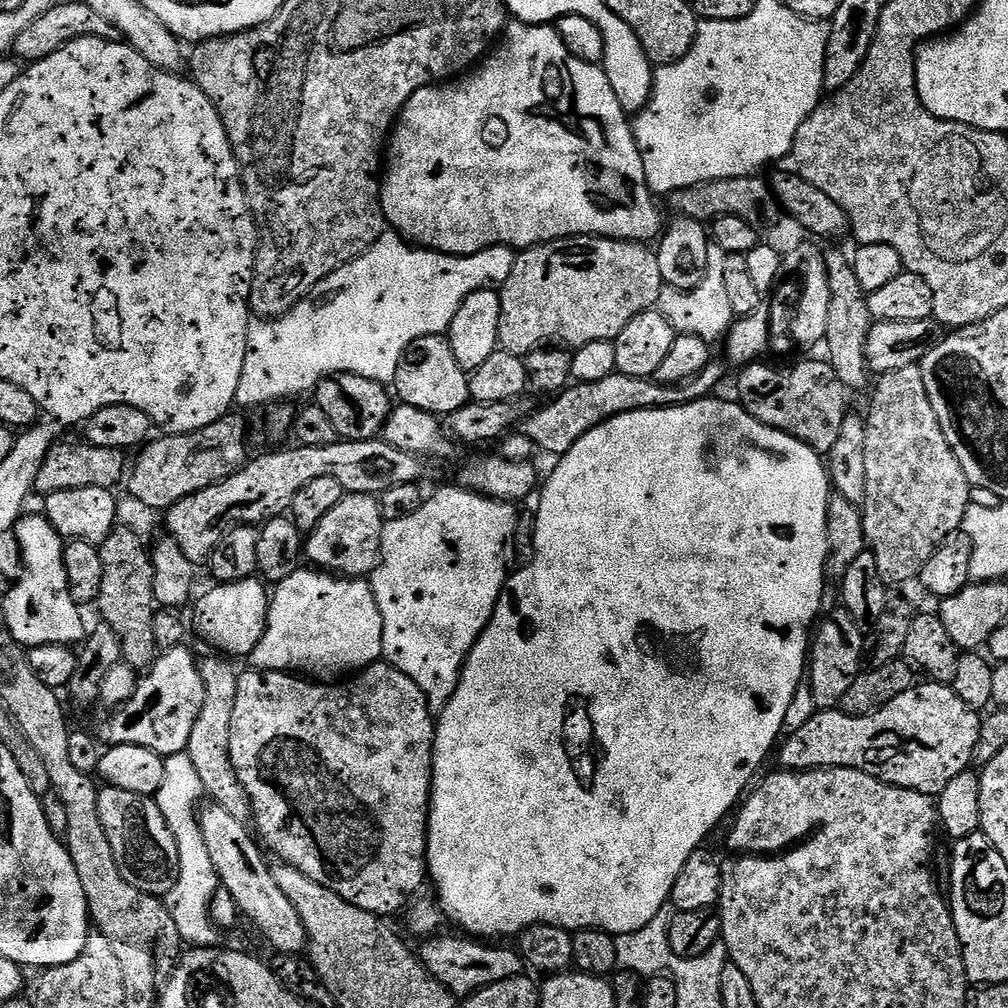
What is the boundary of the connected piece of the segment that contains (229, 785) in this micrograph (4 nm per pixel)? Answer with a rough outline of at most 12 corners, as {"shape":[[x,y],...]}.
{"shape":[[199,661],[206,686],[188,757],[209,801],[241,818],[248,795],[236,777],[230,722],[237,669]]}

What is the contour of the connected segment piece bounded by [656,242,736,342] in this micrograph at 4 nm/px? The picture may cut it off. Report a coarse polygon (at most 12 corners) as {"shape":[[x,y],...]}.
{"shape":[[711,243],[690,292],[665,285],[657,311],[677,334],[723,341],[736,315],[726,289],[729,253]]}

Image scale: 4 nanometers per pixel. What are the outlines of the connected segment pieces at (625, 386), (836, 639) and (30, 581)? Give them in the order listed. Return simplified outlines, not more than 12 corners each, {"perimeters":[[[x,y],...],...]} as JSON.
{"perimeters":[[[725,365],[682,384],[618,371],[573,383],[522,432],[559,458],[618,414],[709,399]],[[848,611],[825,615],[806,680],[820,710],[839,709],[866,656]],[[25,515],[14,535],[24,569],[2,606],[25,648],[81,643],[62,536]]]}

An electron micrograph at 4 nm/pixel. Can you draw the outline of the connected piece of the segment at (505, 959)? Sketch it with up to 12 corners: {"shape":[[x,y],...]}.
{"shape":[[427,937],[426,971],[458,998],[525,971],[519,951]]}

